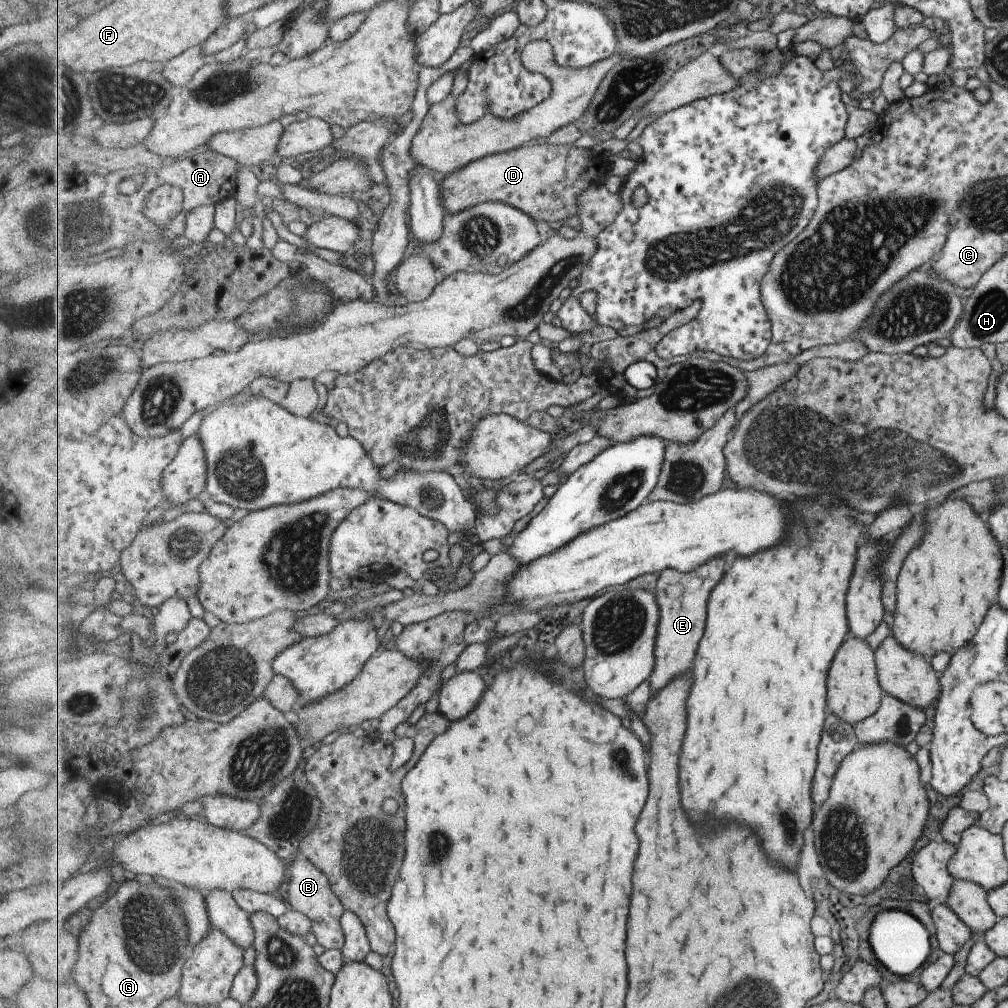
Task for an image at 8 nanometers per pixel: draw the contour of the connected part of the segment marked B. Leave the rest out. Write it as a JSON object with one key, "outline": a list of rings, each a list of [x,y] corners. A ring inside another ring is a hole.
{"outline":[[[299,856],[290,864],[287,883],[288,902],[296,911],[301,911],[312,920],[312,933],[325,950],[346,946],[346,936],[342,927],[342,918],[346,914],[346,905],[337,896],[330,878],[311,859]]]}

